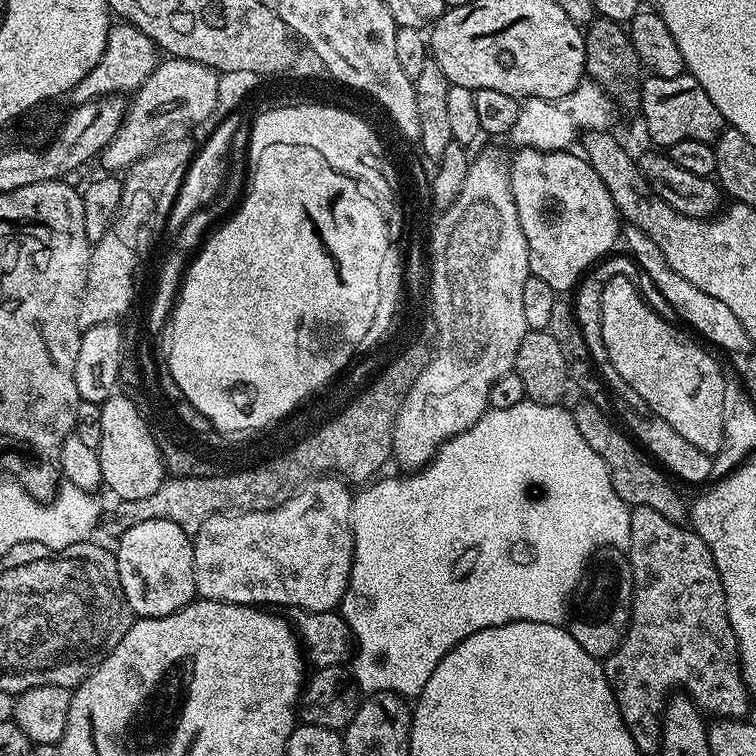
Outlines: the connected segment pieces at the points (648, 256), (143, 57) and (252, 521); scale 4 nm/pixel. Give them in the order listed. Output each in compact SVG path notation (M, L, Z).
M631 226L625 227L622 232L622 240L623 243L628 243L633 258L640 263L641 270L648 275L648 280L656 287L657 294L689 324L687 327L701 341L707 342L709 345L717 344L726 354L746 352L753 347L754 342L748 337L746 330L742 330L742 322L738 322L738 318L734 318L732 311L723 302L718 302L718 298L698 290L698 286L694 286L694 282L686 282L686 278L682 278L682 274L674 274L674 270L670 270L670 262L666 262L666 258L662 258L662 250L658 250L658 246L654 246L654 242L650 242L650 238L646 238L646 234L642 234L642 230Z
M116 22L109 27L108 45L94 70L82 78L82 82L75 84L70 93L73 105L86 104L91 100L102 100L106 96L119 96L121 94L134 94L154 74L158 63L158 49L156 44L142 34L133 24Z
M320 478L312 486L312 492L308 486L301 487L277 508L261 512L219 512L206 518L194 533L192 542L197 597L227 604L301 608L299 611L304 614L339 609L340 599L346 594L350 582L354 558L352 496L344 489L345 481L340 478Z

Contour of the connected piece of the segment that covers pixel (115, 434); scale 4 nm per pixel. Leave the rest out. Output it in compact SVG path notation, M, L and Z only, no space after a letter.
M117 394L100 405L102 410L102 442L99 446L103 487L121 500L147 498L162 486L166 478L164 459L155 438L135 405L131 395Z

